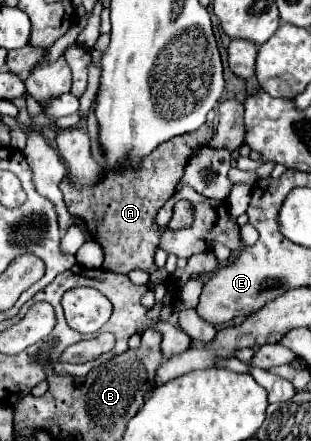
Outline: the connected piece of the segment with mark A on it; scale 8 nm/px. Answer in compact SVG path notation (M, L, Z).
M204 124L196 132L182 134L180 138L172 138L160 144L150 156L146 156L138 168L126 170L106 170L106 174L92 186L80 188L68 180L68 176L60 182L60 190L64 194L66 208L72 216L82 218L86 230L104 250L104 264L102 268L116 274L128 274L130 270L144 270L154 274L158 268L154 264L154 252L158 248L162 230L154 222L158 210L164 202L176 192L176 184L180 174L192 156L198 144L210 142L212 138L212 124Z

